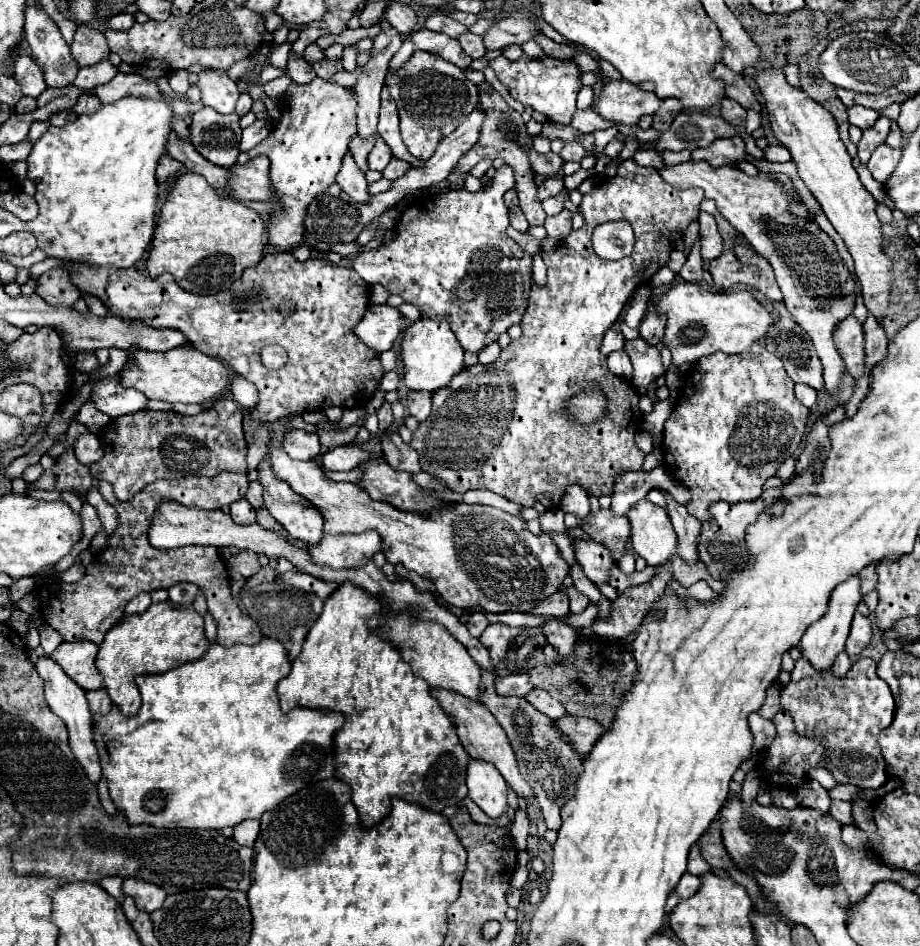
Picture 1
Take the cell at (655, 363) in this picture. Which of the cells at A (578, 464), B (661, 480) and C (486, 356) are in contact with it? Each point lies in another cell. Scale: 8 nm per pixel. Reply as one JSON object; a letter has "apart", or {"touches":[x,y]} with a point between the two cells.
{"A":{"touches":[635,387]},"B":"apart","C":"apart"}

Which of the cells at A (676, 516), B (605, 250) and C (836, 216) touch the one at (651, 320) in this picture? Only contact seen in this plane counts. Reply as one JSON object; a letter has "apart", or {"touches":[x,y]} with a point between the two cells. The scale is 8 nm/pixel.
{"A":"apart","B":"apart","C":"apart"}

